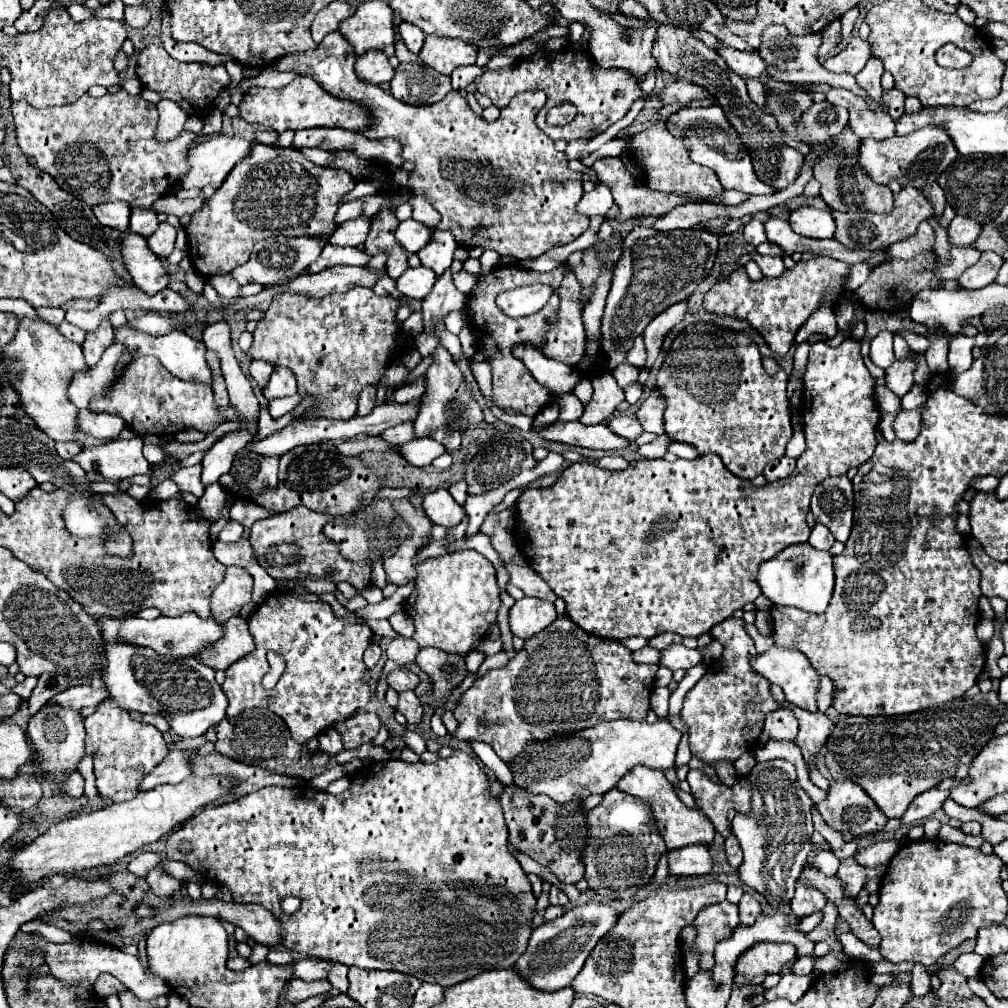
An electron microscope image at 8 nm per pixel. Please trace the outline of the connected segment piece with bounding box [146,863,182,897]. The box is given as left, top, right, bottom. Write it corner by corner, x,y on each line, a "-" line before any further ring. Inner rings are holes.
158,863
154,869
148,871
146,881
148,881
150,889
152,889
156,895
160,895
160,897
170,897
170,895
174,895
176,889
182,887
182,881
170,877
170,875
162,869
160,863

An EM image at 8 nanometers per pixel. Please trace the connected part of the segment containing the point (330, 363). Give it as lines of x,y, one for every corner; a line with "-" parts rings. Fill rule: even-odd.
354,287
346,293
334,293
322,299
308,299
298,293
284,293
274,297
264,319
254,331
254,343
248,351
252,359
264,359
272,365
288,367
298,379
298,393
318,397
318,417
350,419
356,415
358,393
366,385
378,385
384,375
388,355
398,355
410,349
408,337
396,325
396,309
400,301
394,297
380,297
368,287

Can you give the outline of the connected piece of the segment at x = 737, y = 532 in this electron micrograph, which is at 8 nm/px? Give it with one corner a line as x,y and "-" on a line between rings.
844,339
838,347
830,347
824,341
812,343
806,373
802,379
804,379
804,391
802,391
800,413
804,419
806,451
798,457
796,471
790,477
756,487
748,479
740,479
734,473
730,473
724,467
724,463
720,461
720,457
716,457
716,455
702,455
696,461
678,459
674,463
668,463
664,459
638,459
632,463
630,469
624,469
624,471
604,471
592,463
574,463
562,471
562,475
558,477
554,487
526,489
518,497
516,507
518,507
520,521
516,523
516,529
514,529
516,543
518,543
520,551
524,553
524,557
528,559
530,567
548,583
548,587
552,587
552,591
558,597
562,597
566,601
566,609
568,609
566,613
570,615
570,619
578,627
582,627
584,631
588,631
592,635
598,635
604,639
616,639
616,641
622,641
628,637
652,639
654,635
666,633
666,631
678,633
682,637
700,637
702,633
708,633
714,625
718,625
720,621
732,617
732,613
736,609
742,609
744,605
756,601
756,597
760,595
760,589
756,585
758,567
764,561
778,555
788,545
808,541
810,527
806,525
806,513
810,507
810,497
814,493
814,487
820,481
824,481
828,475
846,475
846,471
850,467
862,465
864,461
868,461
872,457
874,447
876,447
876,429
878,429
878,421
880,421
880,411
876,409
876,403
874,403
874,379
862,361
860,343
856,339

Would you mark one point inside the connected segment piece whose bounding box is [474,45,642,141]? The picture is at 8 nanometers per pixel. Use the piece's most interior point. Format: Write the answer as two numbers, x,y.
602,96

